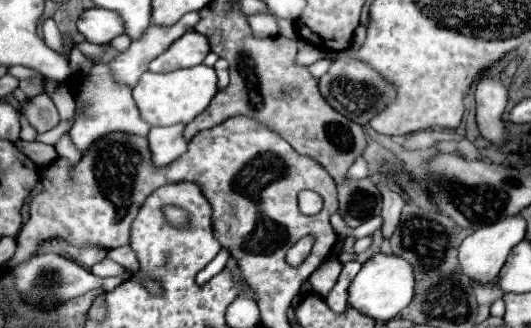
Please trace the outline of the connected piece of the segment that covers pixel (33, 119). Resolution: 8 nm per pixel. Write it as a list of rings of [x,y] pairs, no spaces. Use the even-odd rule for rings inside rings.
[[[43,92],[43,94],[37,94],[35,98],[27,100],[23,106],[21,106],[23,114],[27,116],[29,124],[37,130],[37,132],[47,132],[51,128],[55,128],[59,124],[59,114],[57,114],[57,108],[53,104],[53,100]]]

